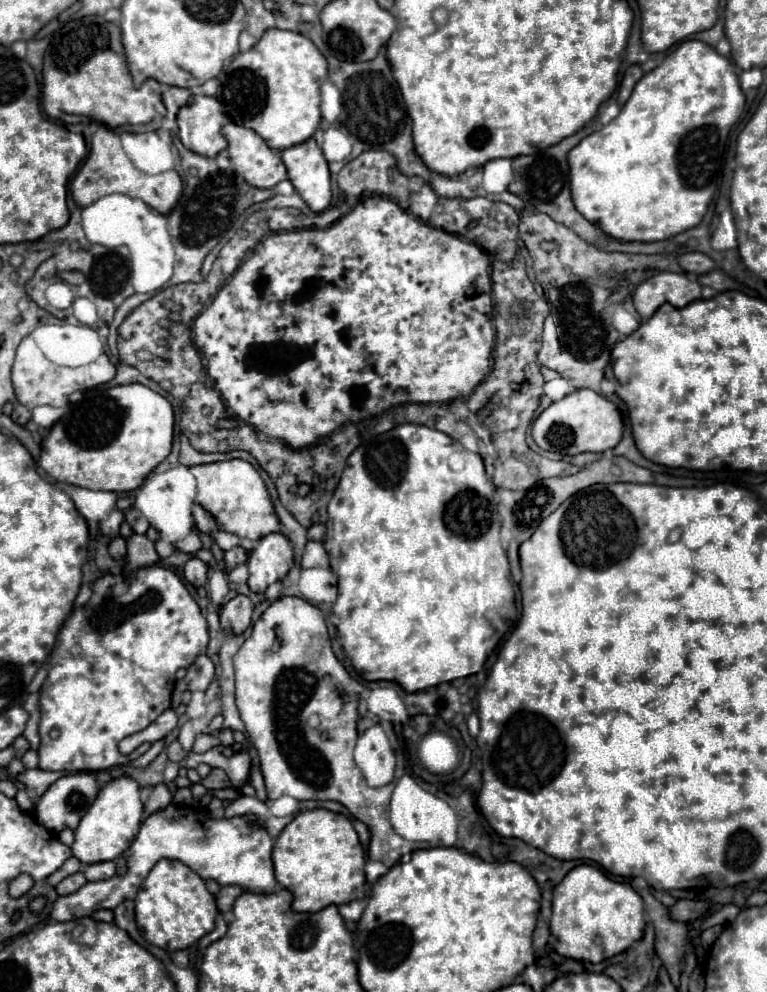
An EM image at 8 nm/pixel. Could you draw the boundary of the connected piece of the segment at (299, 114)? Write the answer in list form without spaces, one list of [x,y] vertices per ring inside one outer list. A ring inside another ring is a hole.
[[[279,28],[267,30],[253,48],[239,52],[231,60],[231,64],[225,68],[225,74],[227,74],[227,80],[223,86],[225,112],[235,124],[255,130],[269,144],[269,148],[273,150],[291,148],[311,138],[313,132],[317,130],[321,122],[319,88],[321,88],[321,80],[327,78],[327,60],[315,48],[315,44],[303,34],[291,32],[291,30],[279,30]]]

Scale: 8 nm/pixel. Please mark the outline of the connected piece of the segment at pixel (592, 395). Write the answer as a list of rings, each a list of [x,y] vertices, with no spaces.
[[[575,390],[563,400],[553,402],[543,410],[531,428],[535,444],[543,450],[557,452],[561,456],[573,456],[581,452],[605,452],[619,444],[623,434],[623,422],[617,406],[593,390]]]

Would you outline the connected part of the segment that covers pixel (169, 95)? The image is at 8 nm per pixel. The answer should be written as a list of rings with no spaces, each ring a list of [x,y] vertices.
[[[175,86],[163,88],[163,104],[167,108],[167,118],[173,120],[175,114],[177,114],[177,110],[187,104],[189,96],[191,96],[191,92],[185,90],[185,88],[175,88]]]

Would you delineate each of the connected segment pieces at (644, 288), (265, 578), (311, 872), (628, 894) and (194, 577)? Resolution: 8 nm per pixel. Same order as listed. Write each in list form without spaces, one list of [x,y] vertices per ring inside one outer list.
[[[659,272],[641,282],[633,292],[635,310],[643,320],[651,318],[653,312],[665,302],[669,302],[675,308],[683,308],[699,298],[701,298],[699,282],[693,276],[675,272]]]
[[[267,534],[259,540],[259,546],[251,552],[249,566],[249,590],[265,592],[277,580],[283,580],[293,564],[293,550],[283,534]]]
[[[315,808],[299,812],[291,824],[285,826],[281,836],[273,846],[273,866],[277,882],[293,894],[293,912],[319,912],[331,904],[341,906],[353,900],[365,898],[365,850],[359,844],[357,832],[351,826],[351,820],[343,814],[329,812],[325,808]]]
[[[581,864],[573,868],[553,890],[551,934],[557,938],[557,954],[581,962],[601,962],[625,952],[643,936],[643,900],[629,886],[609,880],[597,866]]]
[[[191,558],[191,560],[185,564],[183,576],[185,576],[185,580],[187,580],[191,586],[201,588],[201,586],[207,584],[207,566],[205,566],[199,558]]]

